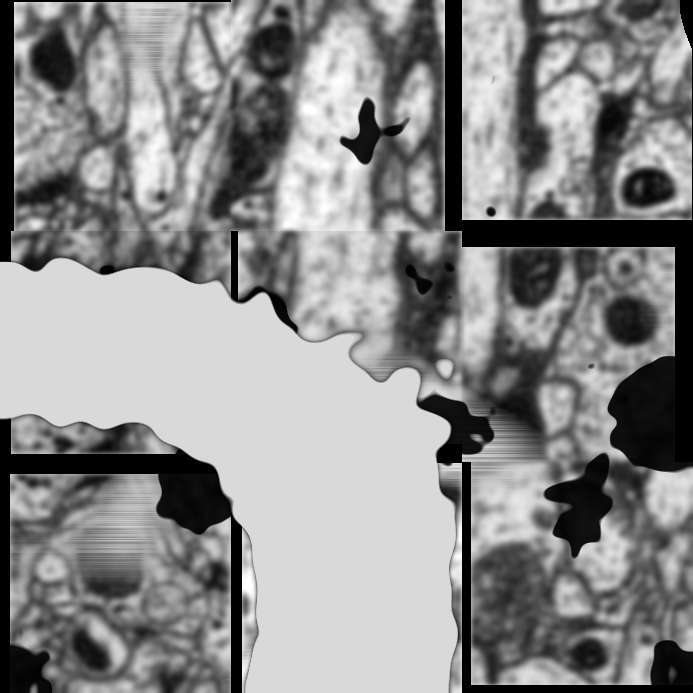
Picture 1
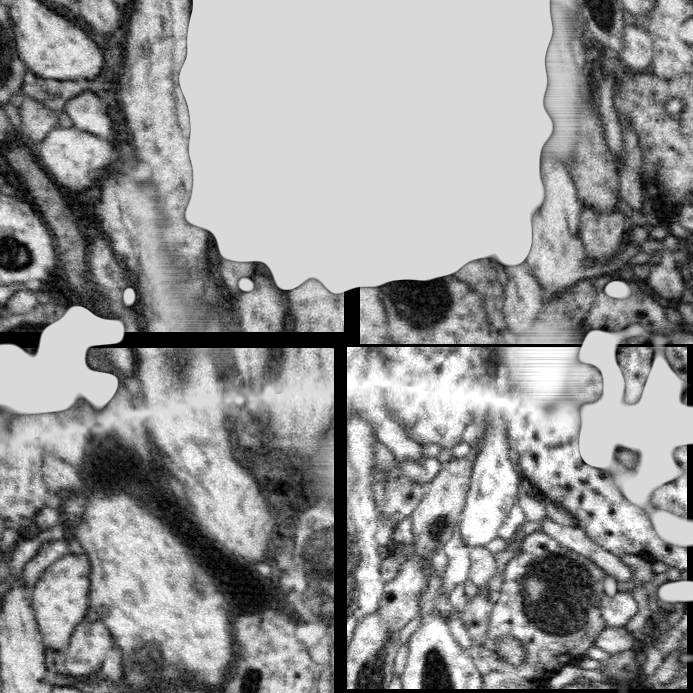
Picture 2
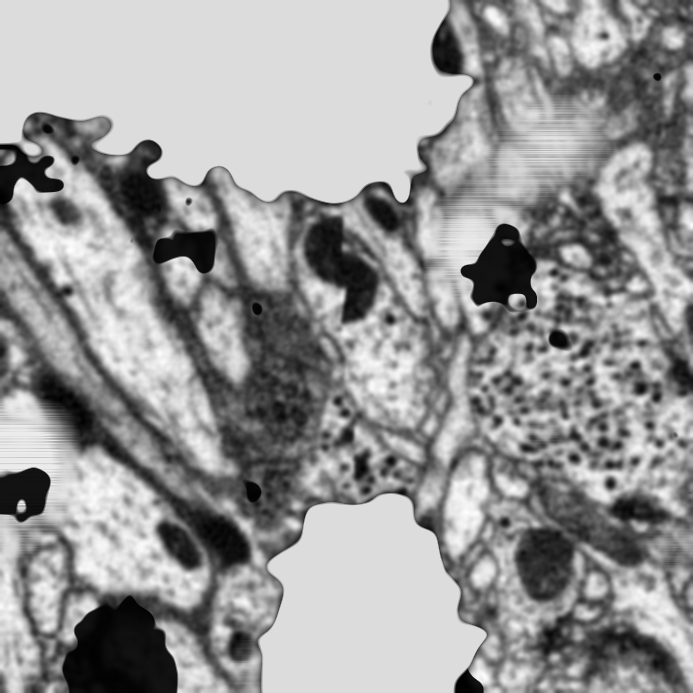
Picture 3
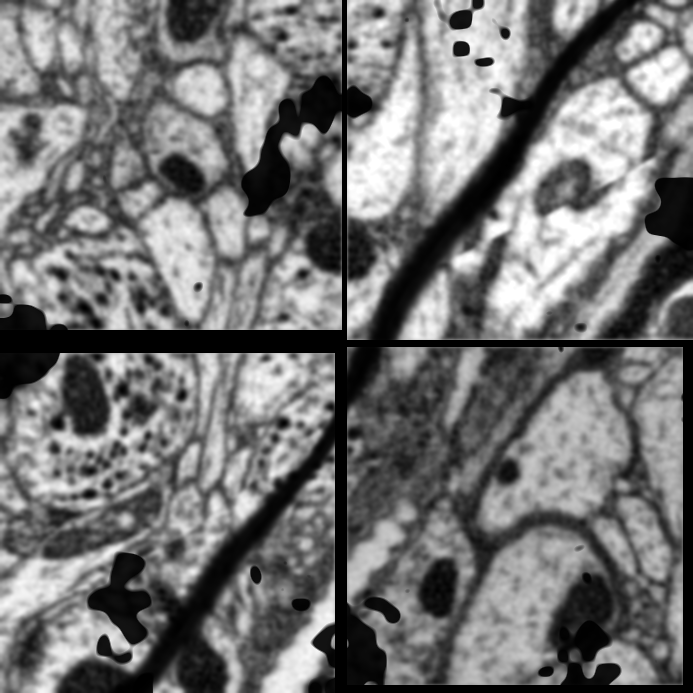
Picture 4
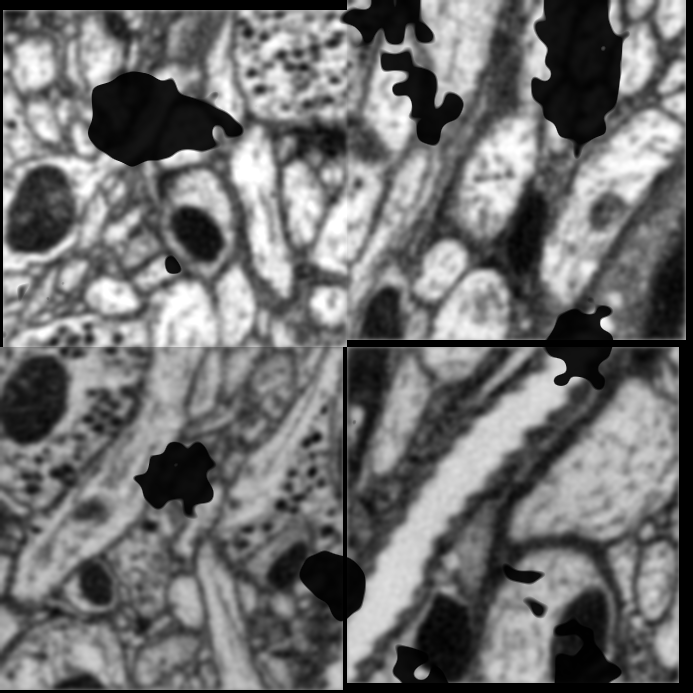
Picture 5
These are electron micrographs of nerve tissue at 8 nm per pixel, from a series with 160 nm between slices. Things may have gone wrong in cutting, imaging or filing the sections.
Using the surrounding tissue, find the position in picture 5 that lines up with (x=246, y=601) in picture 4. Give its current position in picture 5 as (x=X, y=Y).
(x=256, y=667)

